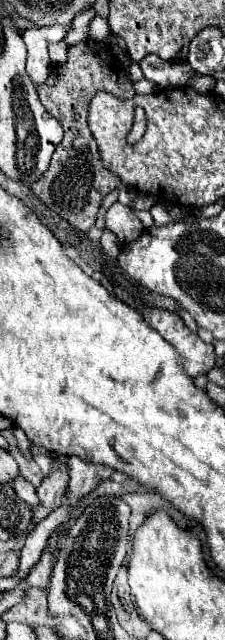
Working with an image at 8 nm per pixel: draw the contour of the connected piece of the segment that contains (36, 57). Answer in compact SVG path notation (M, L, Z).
M55 24L49 27L26 29L22 39L28 47L28 59L26 59L26 71L34 83L34 87L42 85L44 79L50 75L50 57L48 57L48 44L56 43L66 37L66 33L72 29L70 25Z

